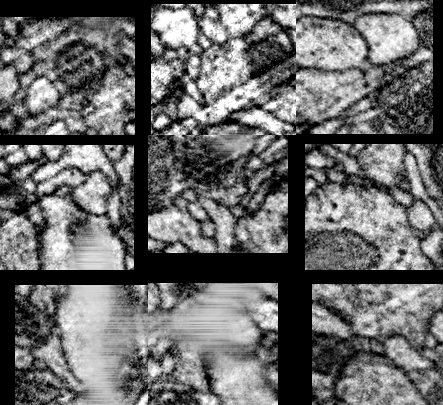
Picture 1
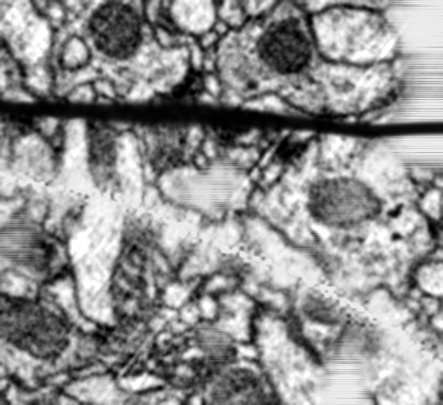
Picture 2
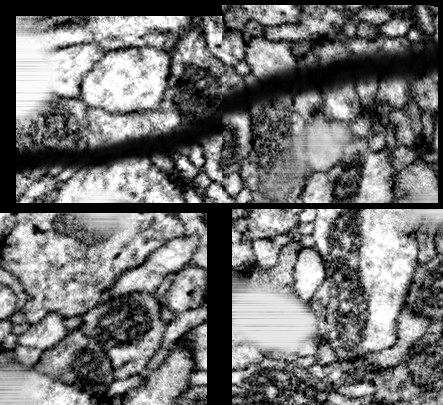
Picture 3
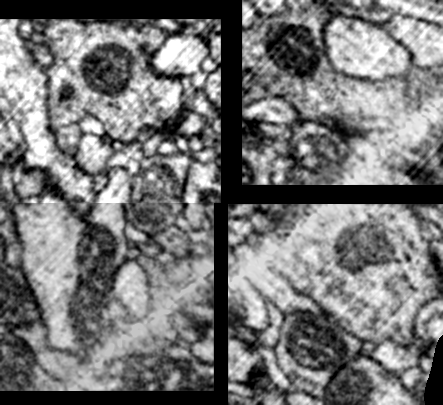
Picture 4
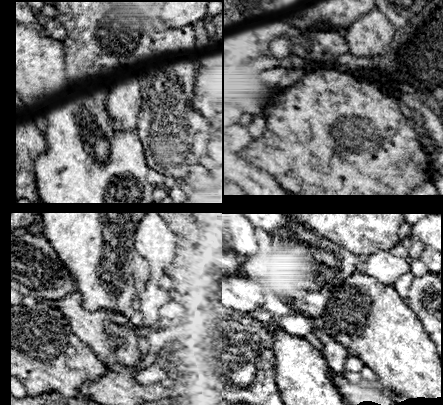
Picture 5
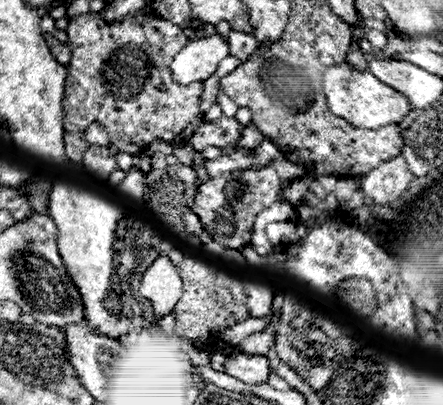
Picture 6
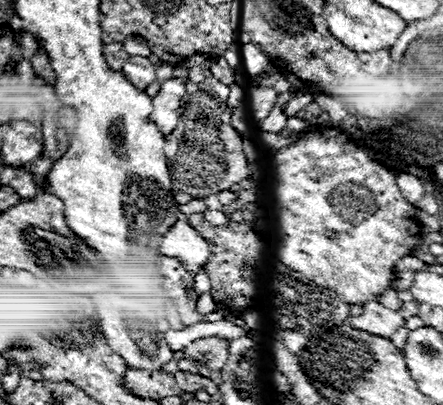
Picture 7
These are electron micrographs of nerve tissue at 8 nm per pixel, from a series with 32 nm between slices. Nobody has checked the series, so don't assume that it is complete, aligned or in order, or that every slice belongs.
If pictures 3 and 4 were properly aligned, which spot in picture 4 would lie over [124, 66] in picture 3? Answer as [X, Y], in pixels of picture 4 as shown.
[367, 37]

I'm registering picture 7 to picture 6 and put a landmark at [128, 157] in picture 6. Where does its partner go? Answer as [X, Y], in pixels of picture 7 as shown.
[168, 69]

